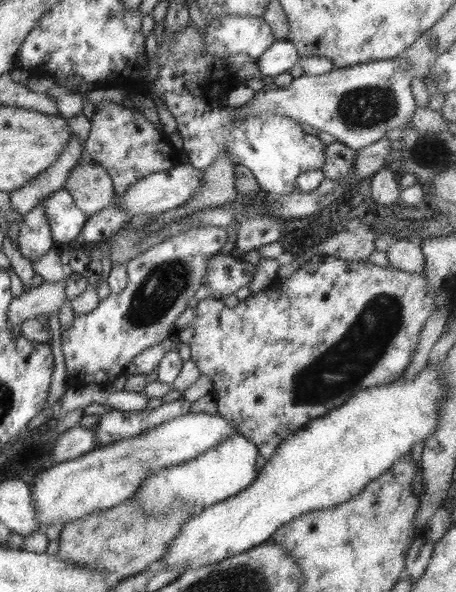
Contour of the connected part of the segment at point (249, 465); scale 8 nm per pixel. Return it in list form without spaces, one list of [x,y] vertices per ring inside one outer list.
[[[227,436],[221,443],[214,448],[208,448],[195,459],[152,472],[140,483],[133,499],[139,502],[146,515],[162,513],[162,510],[169,508],[176,498],[180,498],[187,504],[195,504],[195,510],[202,511],[206,506],[236,496],[253,483],[257,475],[258,453],[258,447],[244,436]]]

